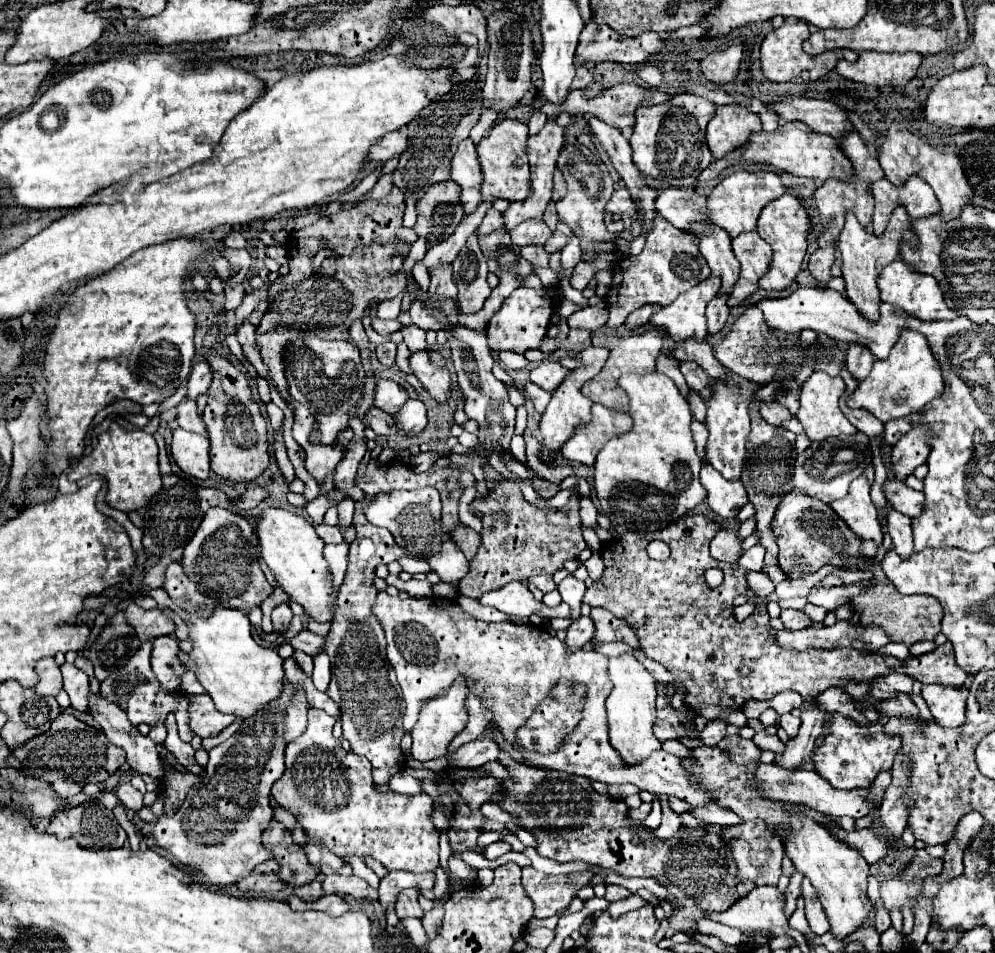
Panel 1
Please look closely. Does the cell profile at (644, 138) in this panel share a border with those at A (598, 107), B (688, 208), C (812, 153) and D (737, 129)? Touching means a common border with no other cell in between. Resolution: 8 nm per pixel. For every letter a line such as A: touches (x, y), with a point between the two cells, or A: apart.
A: touches (646, 106)
B: touches (683, 187)
C: touches (703, 169)
D: touches (705, 134)

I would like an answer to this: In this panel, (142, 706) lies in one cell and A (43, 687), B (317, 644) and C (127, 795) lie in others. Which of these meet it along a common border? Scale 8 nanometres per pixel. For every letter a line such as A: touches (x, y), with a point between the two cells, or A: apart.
A: apart
B: apart
C: apart

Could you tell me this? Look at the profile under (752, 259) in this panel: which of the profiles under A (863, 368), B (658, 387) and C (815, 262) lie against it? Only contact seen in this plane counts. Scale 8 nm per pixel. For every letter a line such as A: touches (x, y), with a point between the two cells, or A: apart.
A: apart
B: apart
C: apart

